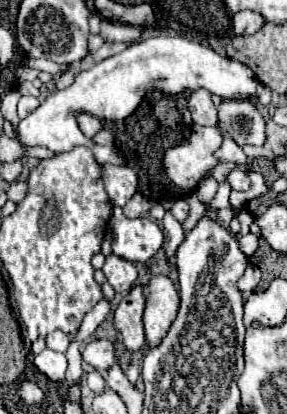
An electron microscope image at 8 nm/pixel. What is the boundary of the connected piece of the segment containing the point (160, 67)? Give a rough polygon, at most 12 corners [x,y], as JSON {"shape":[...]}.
{"shape":[[142,39],[20,119],[16,139],[86,145],[74,113],[134,113],[152,89],[256,93],[250,67],[196,41]]}

